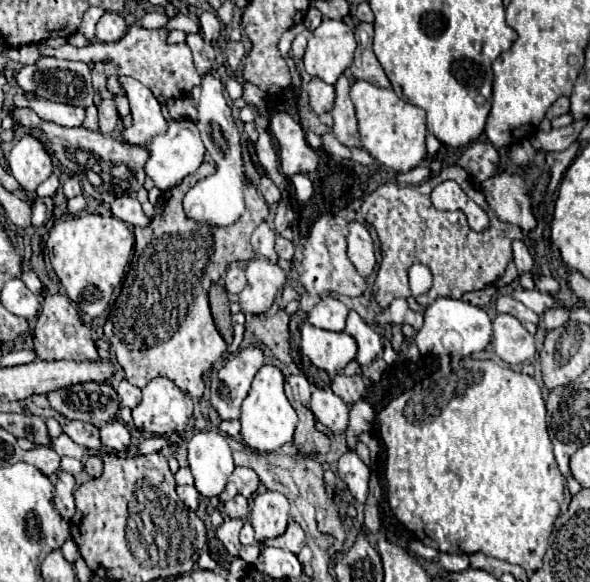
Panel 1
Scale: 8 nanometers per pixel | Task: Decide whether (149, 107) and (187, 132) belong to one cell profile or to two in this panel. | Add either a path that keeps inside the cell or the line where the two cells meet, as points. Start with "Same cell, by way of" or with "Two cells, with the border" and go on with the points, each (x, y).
Two cells, with the border (146, 146), (152, 141), (152, 138), (155, 138), (157, 135), (165, 134), (165, 131), (167, 131), (168, 129), (168, 123)

